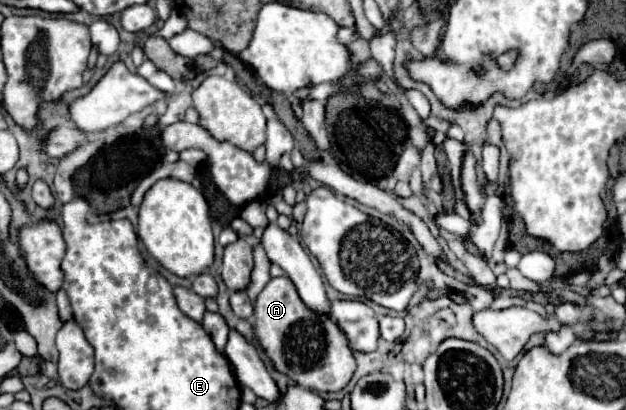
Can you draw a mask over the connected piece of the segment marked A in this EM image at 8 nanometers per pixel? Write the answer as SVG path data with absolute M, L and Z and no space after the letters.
M289 277L271 279L257 295L253 331L273 367L305 389L341 391L357 369L353 349L349 349L345 333L337 329L337 323L329 313L313 313L313 309L301 301Z

